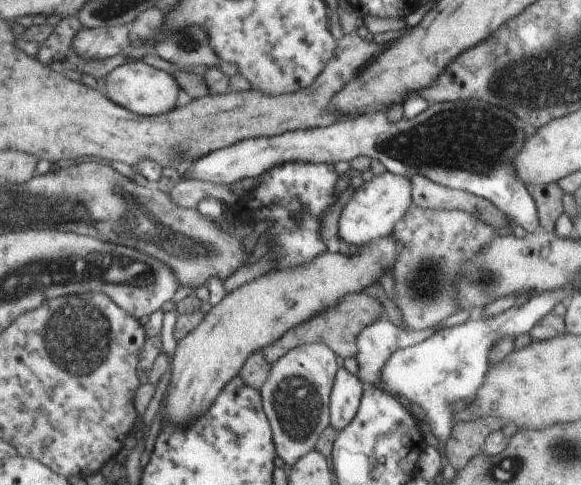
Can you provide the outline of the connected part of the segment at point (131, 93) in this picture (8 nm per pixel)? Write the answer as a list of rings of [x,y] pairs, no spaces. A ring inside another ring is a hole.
[[[126,62],[113,69],[105,82],[105,94],[117,104],[143,116],[161,116],[170,113],[184,102],[184,93],[178,81],[162,70],[141,62]]]

